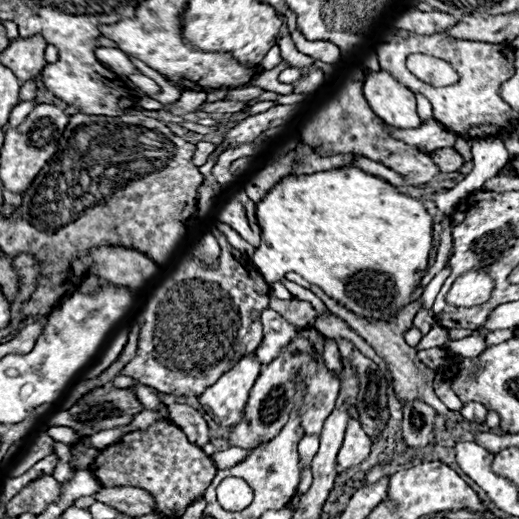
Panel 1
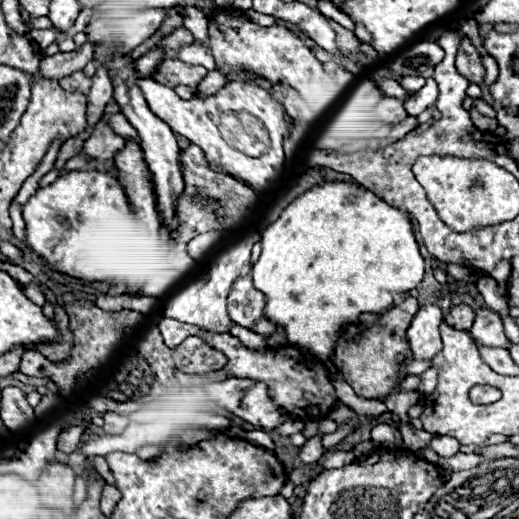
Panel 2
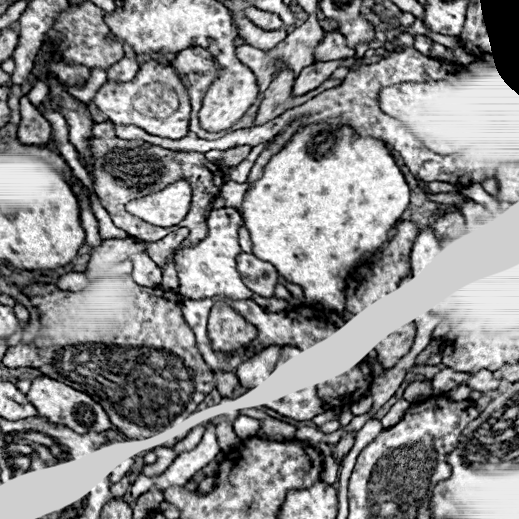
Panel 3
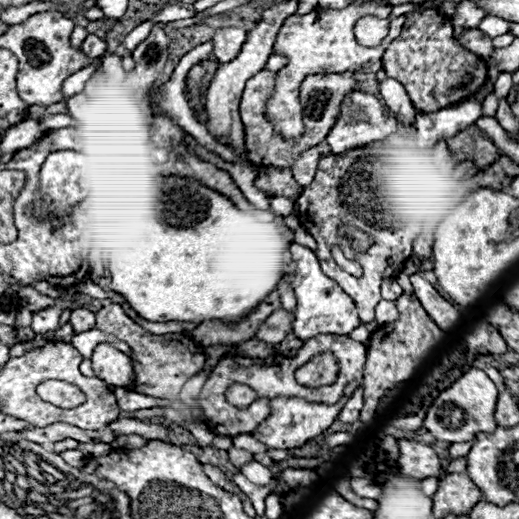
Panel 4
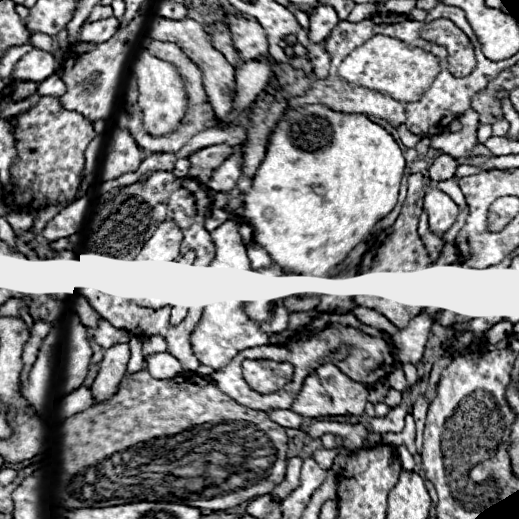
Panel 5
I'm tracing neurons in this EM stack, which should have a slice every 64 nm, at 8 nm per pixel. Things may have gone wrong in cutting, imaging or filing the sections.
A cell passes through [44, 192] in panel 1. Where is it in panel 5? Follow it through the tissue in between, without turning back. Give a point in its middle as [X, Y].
[172, 438]

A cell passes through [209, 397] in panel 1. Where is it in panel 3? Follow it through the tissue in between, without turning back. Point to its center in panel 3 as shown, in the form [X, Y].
[151, 103]

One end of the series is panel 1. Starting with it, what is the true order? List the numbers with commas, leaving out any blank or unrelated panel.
1, 4, 5, 3, 2

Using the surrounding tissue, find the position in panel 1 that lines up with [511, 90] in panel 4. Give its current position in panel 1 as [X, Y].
[65, 459]

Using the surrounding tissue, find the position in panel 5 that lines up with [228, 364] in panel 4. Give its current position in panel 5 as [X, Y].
[333, 317]

